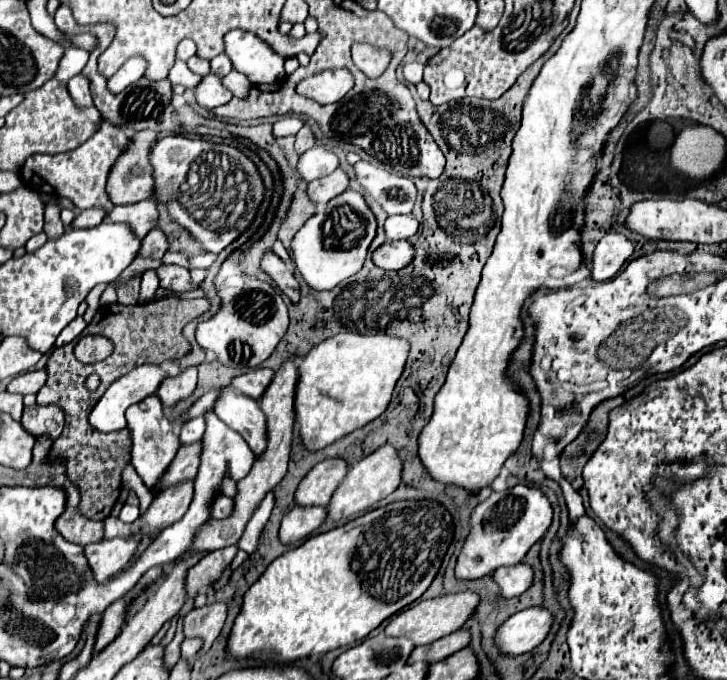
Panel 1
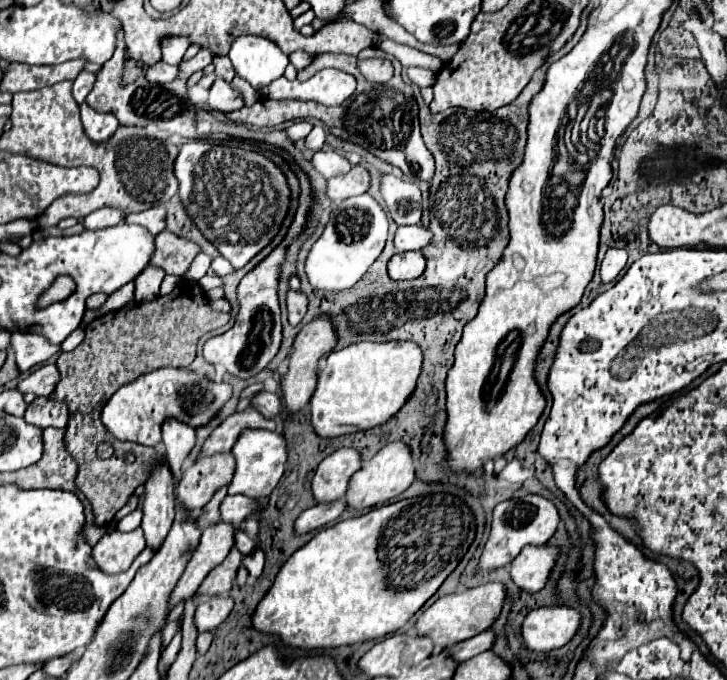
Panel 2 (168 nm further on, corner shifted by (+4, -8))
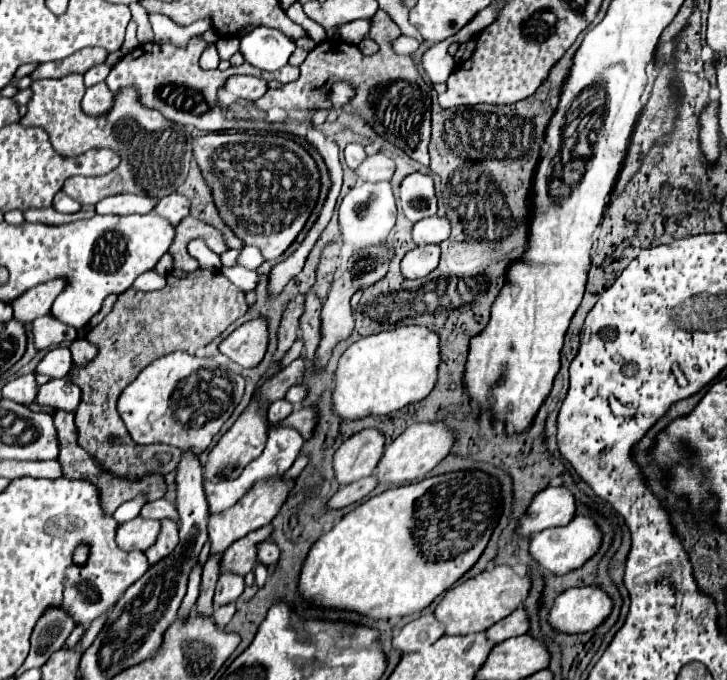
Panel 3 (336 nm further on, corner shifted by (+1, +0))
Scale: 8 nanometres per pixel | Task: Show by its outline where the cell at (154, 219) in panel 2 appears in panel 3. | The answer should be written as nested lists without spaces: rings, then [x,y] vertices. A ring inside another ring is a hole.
[[[170,194],[170,196],[164,196],[158,206],[154,208],[156,214],[160,214],[162,218],[178,224],[182,222],[182,218],[186,218],[190,214],[190,200],[182,194]]]

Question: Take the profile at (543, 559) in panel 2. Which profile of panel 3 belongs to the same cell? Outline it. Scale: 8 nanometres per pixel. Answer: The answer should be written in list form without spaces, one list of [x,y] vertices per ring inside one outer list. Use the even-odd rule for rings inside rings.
[[[576,516],[566,526],[546,528],[546,530],[534,534],[532,544],[530,544],[530,554],[534,556],[534,560],[538,560],[550,572],[566,574],[566,572],[572,572],[572,570],[584,566],[584,562],[588,562],[600,550],[602,538],[604,538],[602,530],[590,516]]]

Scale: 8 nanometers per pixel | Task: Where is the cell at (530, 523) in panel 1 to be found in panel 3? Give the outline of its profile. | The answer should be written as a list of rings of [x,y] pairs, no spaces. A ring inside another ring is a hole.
[[[548,486],[532,500],[526,516],[520,520],[518,534],[530,536],[546,528],[568,524],[574,518],[574,512],[576,500],[568,488]]]

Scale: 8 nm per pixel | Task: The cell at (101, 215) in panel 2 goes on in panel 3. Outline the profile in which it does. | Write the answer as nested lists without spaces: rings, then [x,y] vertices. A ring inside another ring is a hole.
[[[118,194],[118,196],[108,196],[96,204],[98,214],[148,214],[154,210],[158,204],[158,198],[150,196],[136,196],[136,194]]]

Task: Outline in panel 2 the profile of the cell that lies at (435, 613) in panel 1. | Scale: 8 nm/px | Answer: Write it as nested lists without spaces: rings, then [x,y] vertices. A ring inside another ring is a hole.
[[[497,582],[443,596],[417,618],[415,632],[417,632],[417,636],[431,638],[433,646],[437,650],[449,648],[449,646],[461,642],[463,638],[471,638],[471,636],[487,630],[495,622],[495,618],[499,616],[499,610],[503,606],[503,598],[505,598],[505,588]]]

